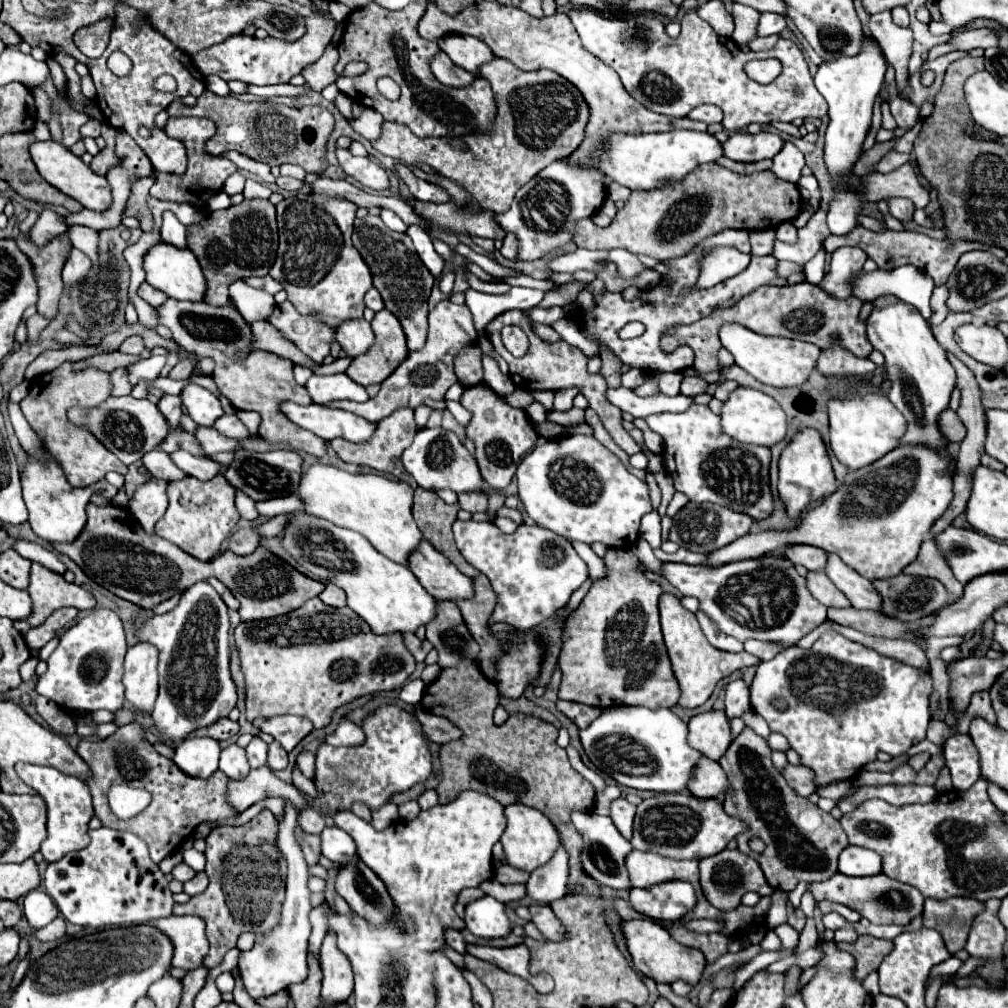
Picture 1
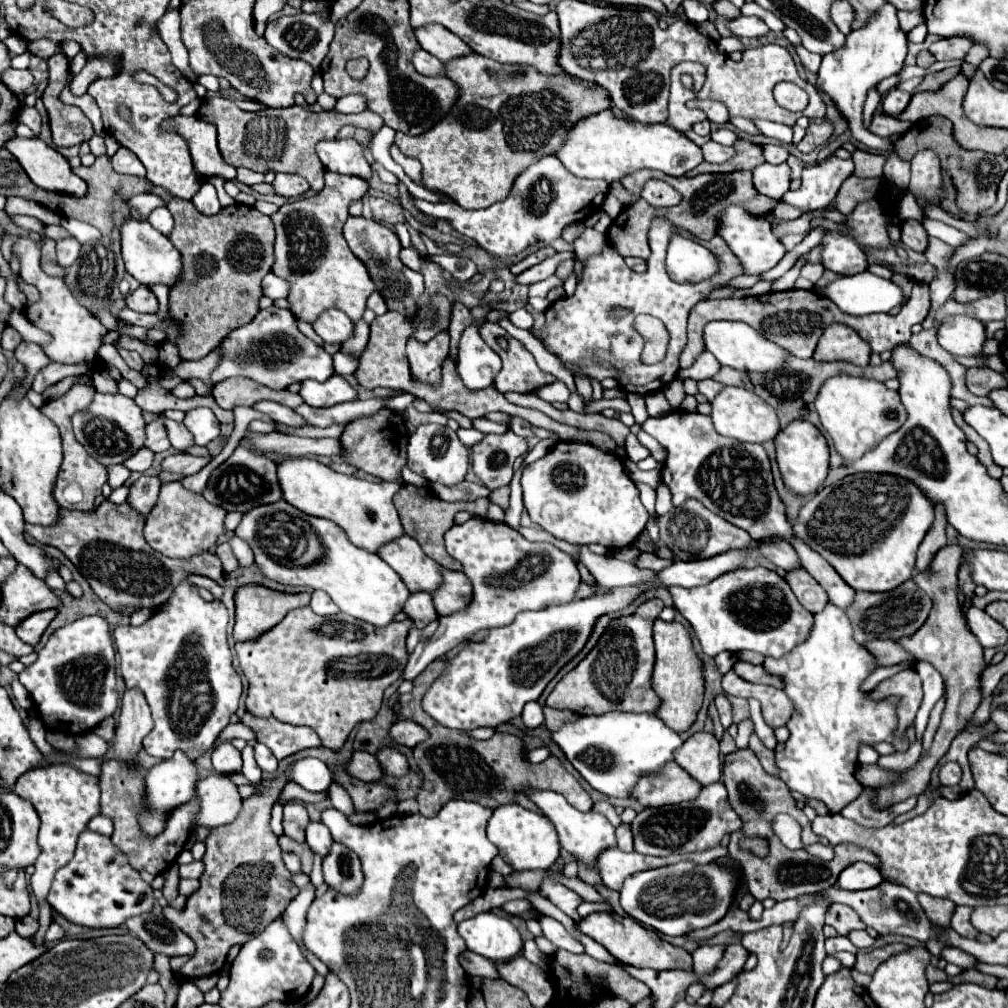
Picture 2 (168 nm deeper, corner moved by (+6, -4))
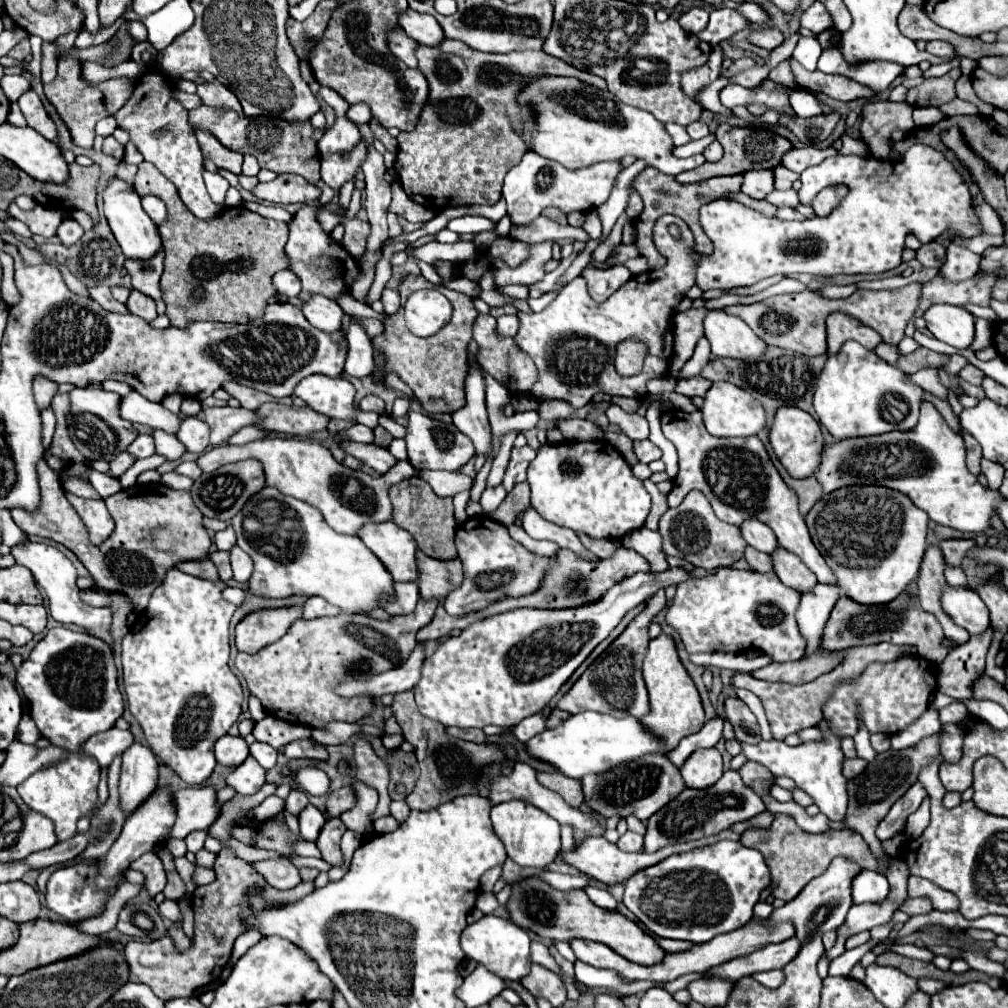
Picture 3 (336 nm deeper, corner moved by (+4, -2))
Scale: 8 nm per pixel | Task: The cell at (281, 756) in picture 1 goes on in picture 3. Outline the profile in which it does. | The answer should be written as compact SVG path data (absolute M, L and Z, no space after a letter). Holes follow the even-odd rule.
M252 743L250 745L250 755L264 767L264 769L272 769L276 765L276 757L278 757L278 751L266 743Z

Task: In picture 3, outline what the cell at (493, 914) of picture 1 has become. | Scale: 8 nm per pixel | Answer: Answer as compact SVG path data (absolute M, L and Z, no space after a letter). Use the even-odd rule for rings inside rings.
M484 915L480 921L468 925L462 931L460 943L468 959L474 959L502 979L520 981L530 971L530 937L522 927L514 925L512 921L500 919L496 915Z

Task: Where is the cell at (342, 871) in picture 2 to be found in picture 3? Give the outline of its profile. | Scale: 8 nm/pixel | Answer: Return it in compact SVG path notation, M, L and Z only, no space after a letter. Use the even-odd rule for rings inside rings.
M328 819L326 825L320 831L320 837L316 841L322 859L330 863L332 867L342 867L342 849L340 849L340 839L342 833L346 831L346 825L342 825L340 819Z

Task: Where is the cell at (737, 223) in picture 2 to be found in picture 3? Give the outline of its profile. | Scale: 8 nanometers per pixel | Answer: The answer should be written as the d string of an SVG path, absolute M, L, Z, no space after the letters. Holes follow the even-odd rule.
M912 153L904 163L896 161L878 161L876 157L858 157L858 155L836 155L824 159L816 167L808 167L802 175L802 189L824 189L830 181L840 181L850 187L850 193L844 201L828 215L814 217L806 221L778 221L770 217L764 223L764 237L758 241L758 211L730 199L718 199L700 209L700 225L706 235L714 243L714 253L706 255L700 261L696 273L696 285L704 291L708 289L732 289L754 285L760 279L772 277L776 273L796 275L796 273L812 273L812 275L840 275L840 273L884 273L900 265L900 255L904 249L906 233L914 233L920 243L928 243L942 233L950 231L950 237L962 235L972 237L982 233L978 219L972 211L970 191L960 177L960 197L950 197L950 163L942 163L938 153Z

